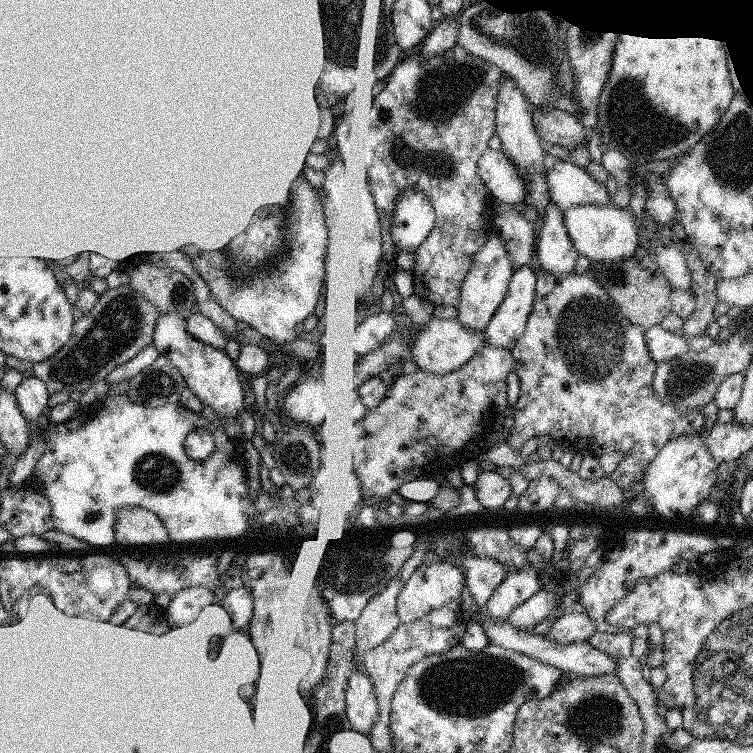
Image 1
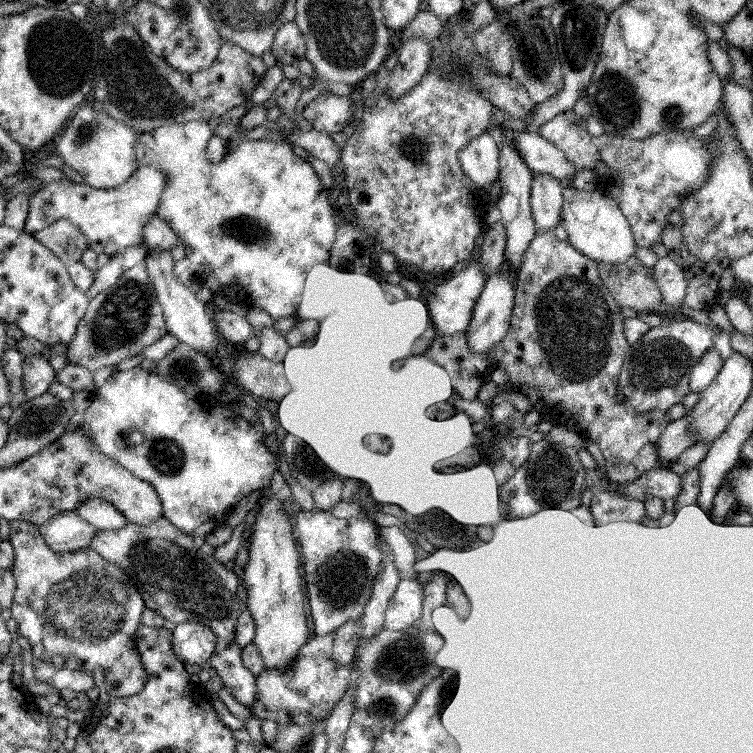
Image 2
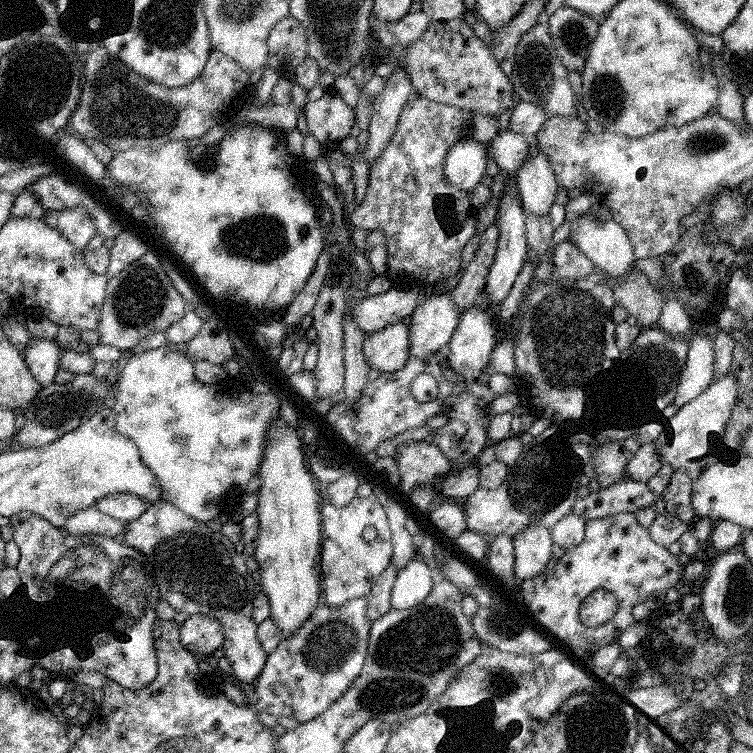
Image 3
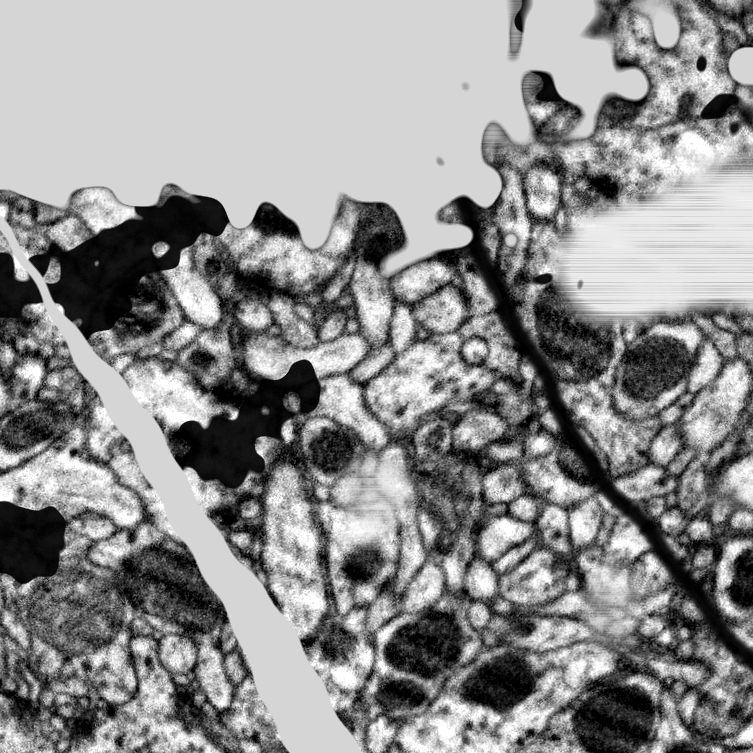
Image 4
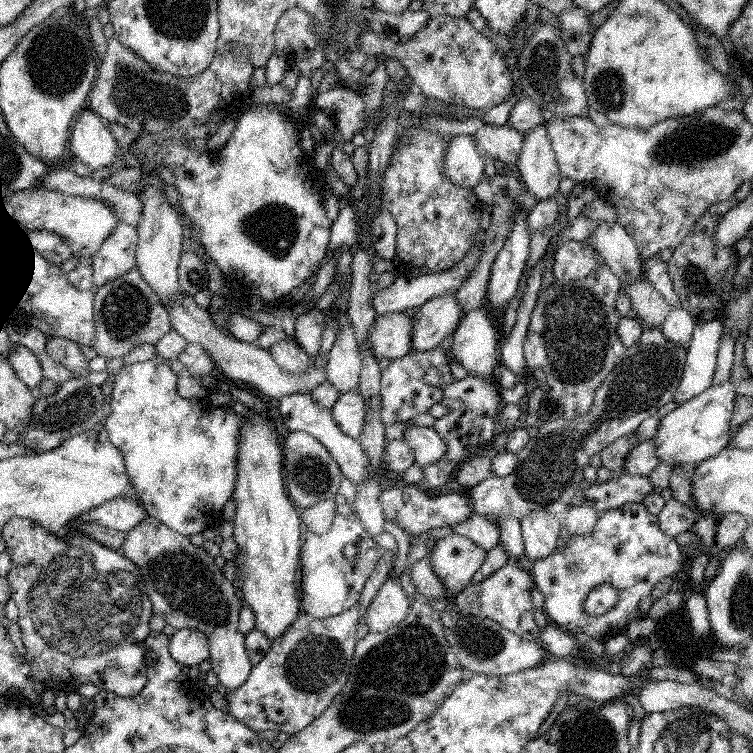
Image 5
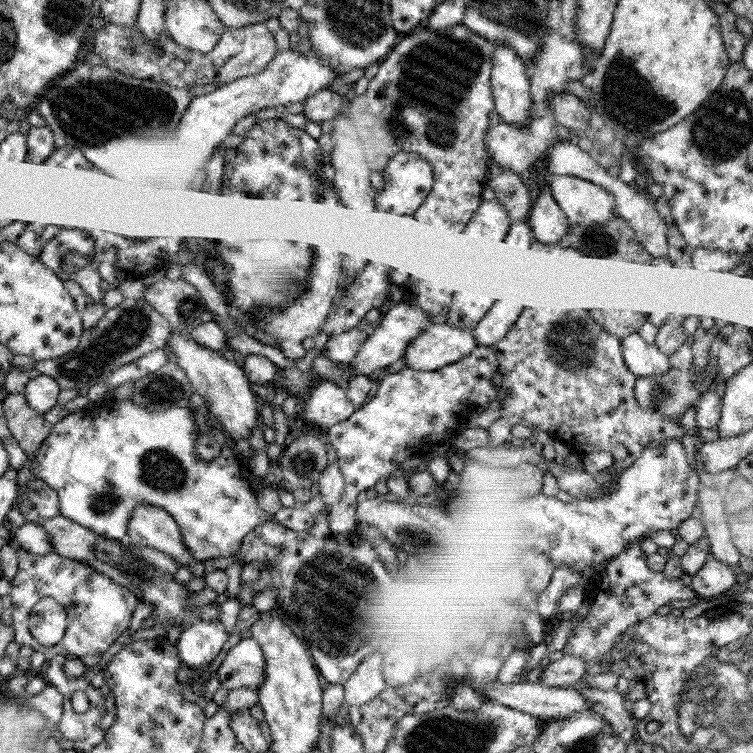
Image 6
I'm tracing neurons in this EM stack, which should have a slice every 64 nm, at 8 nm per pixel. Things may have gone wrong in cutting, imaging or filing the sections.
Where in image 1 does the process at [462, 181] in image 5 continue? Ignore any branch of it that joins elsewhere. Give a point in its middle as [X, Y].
[503, 179]

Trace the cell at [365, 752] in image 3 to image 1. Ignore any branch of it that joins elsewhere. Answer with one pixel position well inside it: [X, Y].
[363, 707]

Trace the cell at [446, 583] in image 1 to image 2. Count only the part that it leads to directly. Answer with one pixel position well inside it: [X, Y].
[405, 606]

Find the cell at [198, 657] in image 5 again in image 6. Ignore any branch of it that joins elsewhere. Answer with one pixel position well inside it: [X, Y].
[198, 646]

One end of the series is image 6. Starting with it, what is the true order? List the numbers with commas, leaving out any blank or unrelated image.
6, 1, 2, 4, 3, 5

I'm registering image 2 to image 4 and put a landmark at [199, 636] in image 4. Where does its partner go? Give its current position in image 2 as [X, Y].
[214, 626]

